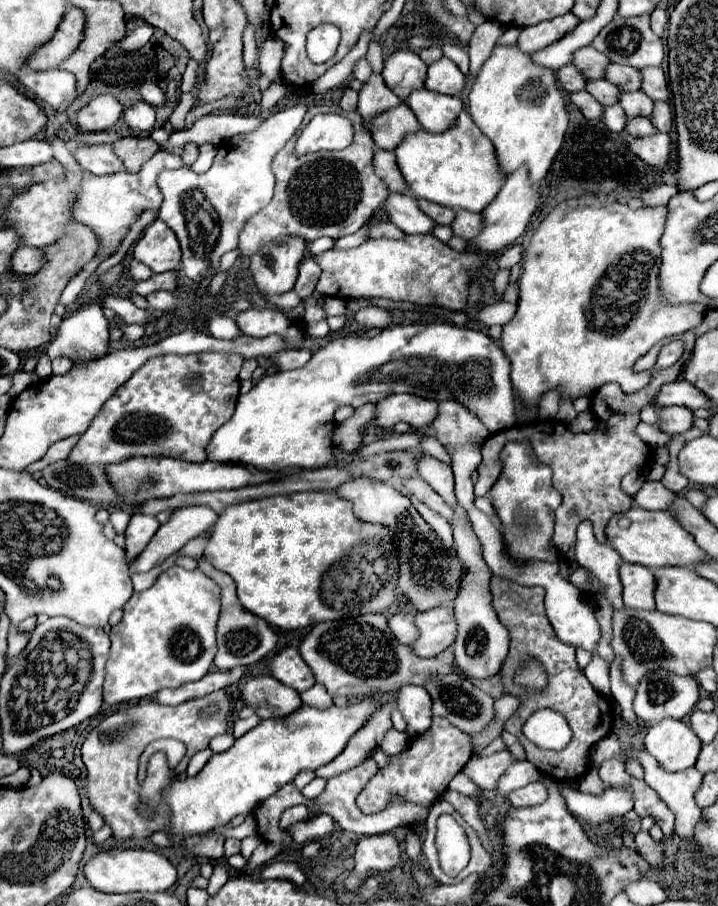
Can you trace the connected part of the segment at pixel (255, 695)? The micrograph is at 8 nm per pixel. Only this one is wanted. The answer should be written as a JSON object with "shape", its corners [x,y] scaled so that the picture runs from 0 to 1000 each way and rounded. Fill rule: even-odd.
{"shape":[[[379,746],[348,748],[337,762],[337,768],[362,792],[398,792],[421,779],[421,773],[415,775],[415,764],[390,755]]]}

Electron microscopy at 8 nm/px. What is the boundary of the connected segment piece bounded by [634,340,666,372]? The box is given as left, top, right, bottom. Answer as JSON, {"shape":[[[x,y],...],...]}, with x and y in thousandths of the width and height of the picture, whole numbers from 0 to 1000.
{"shape":[[[922,375],[922,377],[916,377],[900,393],[894,393],[889,400],[886,400],[886,404],[883,404],[883,408],[886,411],[897,411],[897,408],[908,408],[908,404],[914,402],[914,393],[916,393],[916,389],[919,389],[919,384],[925,382],[928,377]]]}

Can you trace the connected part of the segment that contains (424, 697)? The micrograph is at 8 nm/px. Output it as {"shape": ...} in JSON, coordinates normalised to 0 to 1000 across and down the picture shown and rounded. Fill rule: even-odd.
{"shape":[[[563,757],[554,764],[554,784],[568,797],[568,812],[591,810],[602,799],[602,773],[585,757]]]}

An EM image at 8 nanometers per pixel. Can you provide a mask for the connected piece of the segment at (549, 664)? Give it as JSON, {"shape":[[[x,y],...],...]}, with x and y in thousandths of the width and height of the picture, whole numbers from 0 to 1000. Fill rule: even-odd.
{"shape":[[[685,636],[682,653],[685,653],[685,669],[694,678],[694,684],[710,698],[710,717],[708,717],[708,724],[694,744],[699,748],[702,766],[716,766],[724,773],[724,781],[705,797],[702,806],[721,812],[721,817],[731,828],[733,839],[741,841],[758,857],[766,857],[766,859],[797,859],[799,857],[799,861],[808,861],[822,845],[820,834],[825,823],[852,808],[852,777],[847,773],[841,773],[836,768],[836,764],[830,764],[825,759],[825,755],[819,755],[819,748],[805,737],[799,715],[777,706],[766,684],[760,682],[760,675],[758,675],[758,649],[752,649],[752,647],[735,649],[735,647],[724,647],[719,642]],[[741,724],[758,733],[758,737],[766,746],[763,759],[749,768],[744,768],[744,764],[733,764],[727,757],[716,755],[716,751],[713,751],[721,733],[730,733]],[[752,781],[769,781],[794,797],[798,815],[791,825],[798,825],[798,830],[790,830],[788,826],[781,829],[751,826],[727,810],[730,797]]]}

